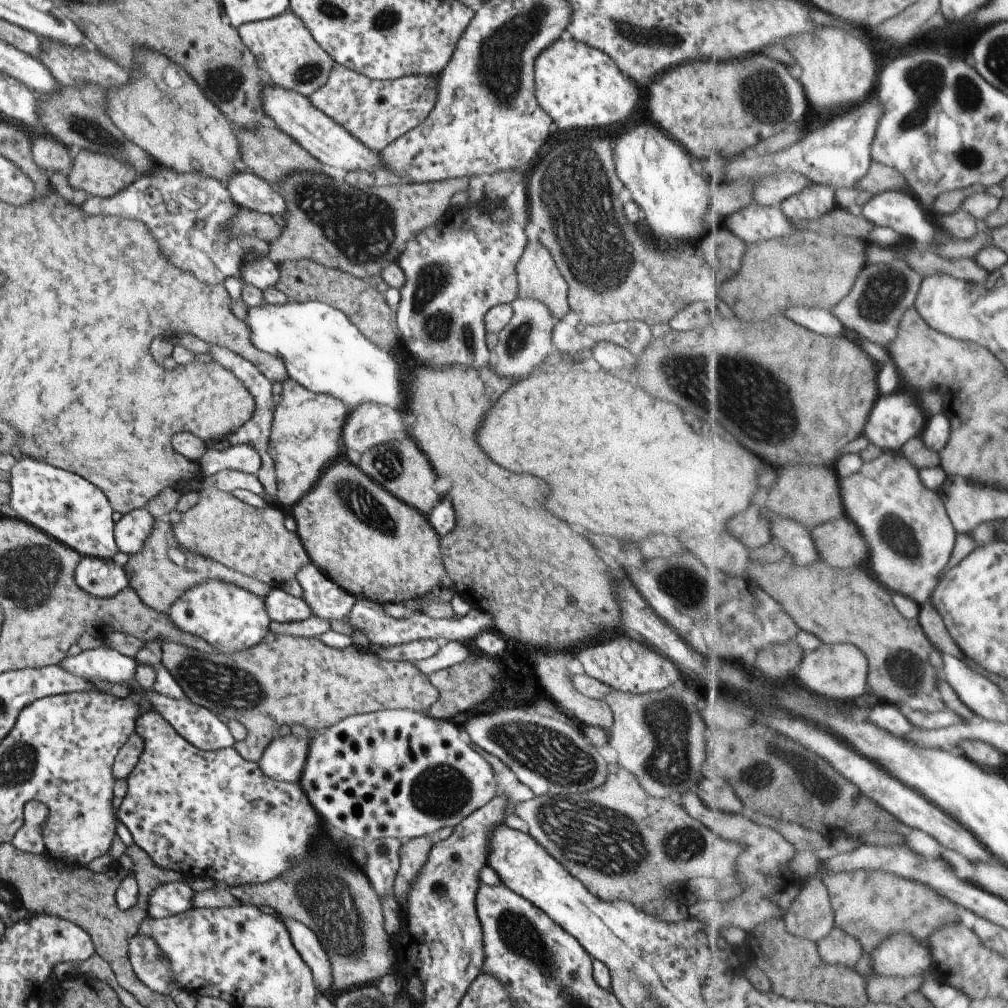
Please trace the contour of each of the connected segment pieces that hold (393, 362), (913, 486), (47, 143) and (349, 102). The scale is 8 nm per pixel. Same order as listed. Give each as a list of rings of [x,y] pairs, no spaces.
[[[288,297],[283,305],[261,302],[261,306],[251,306],[247,309],[244,323],[249,330],[251,344],[260,351],[279,358],[283,362],[286,376],[293,378],[299,386],[311,390],[313,394],[333,396],[341,400],[348,409],[363,402],[375,402],[407,417],[407,412],[403,410],[407,406],[407,383],[401,374],[403,368],[397,358],[388,354],[385,348],[375,345],[370,338],[364,337],[344,314],[329,304],[317,300],[295,302]]]
[[[886,451],[880,457],[863,463],[856,473],[839,477],[839,486],[841,486],[845,514],[859,529],[862,529],[868,540],[875,578],[893,593],[926,600],[931,598],[932,592],[937,588],[938,580],[952,565],[951,554],[955,550],[957,531],[941,500],[941,495],[936,490],[925,488],[919,472],[920,470],[917,470],[902,452]]]
[[[40,133],[40,136],[33,140],[31,154],[35,164],[47,170],[48,174],[59,170],[65,175],[72,164],[67,148],[46,133]]]
[[[334,63],[327,82],[311,92],[307,100],[371,152],[379,153],[387,144],[419,126],[429,116],[437,100],[435,78],[437,74],[411,74],[395,80],[371,80]]]

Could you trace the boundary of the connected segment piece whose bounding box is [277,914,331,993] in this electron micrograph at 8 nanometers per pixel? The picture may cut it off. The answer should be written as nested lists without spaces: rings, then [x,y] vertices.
[[[278,914],[277,917],[285,924],[294,948],[301,960],[309,967],[316,987],[324,993],[329,991],[331,989],[331,964],[317,936],[297,920],[285,918],[282,914]]]

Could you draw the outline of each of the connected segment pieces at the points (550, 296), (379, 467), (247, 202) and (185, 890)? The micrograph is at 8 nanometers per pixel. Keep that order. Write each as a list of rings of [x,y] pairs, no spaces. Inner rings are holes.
[[[527,241],[523,246],[523,252],[515,264],[516,282],[517,282],[517,298],[533,298],[539,300],[541,304],[547,306],[547,310],[551,312],[551,316],[555,320],[560,321],[565,313],[568,312],[567,304],[567,284],[563,280],[563,276],[559,274],[559,270],[553,262],[553,256],[549,254],[549,250],[539,242]]]
[[[410,433],[398,440],[383,442],[369,448],[367,452],[363,452],[358,462],[358,468],[397,500],[419,510],[421,514],[426,515],[433,510],[433,506],[436,504],[435,498],[437,498],[437,493],[431,490],[436,479],[435,472],[431,470],[431,464],[427,462],[425,454],[419,450]]]
[[[243,167],[225,182],[225,188],[239,207],[269,216],[285,212],[285,202],[276,189]]]
[[[183,879],[153,888],[147,898],[147,915],[153,920],[161,920],[189,910],[193,892],[187,882]]]

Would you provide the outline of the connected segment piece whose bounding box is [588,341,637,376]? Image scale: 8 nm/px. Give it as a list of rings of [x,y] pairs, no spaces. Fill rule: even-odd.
[[[605,341],[600,342],[601,344],[595,342],[588,349],[588,352],[589,356],[595,358],[603,368],[607,368],[607,370],[619,370],[619,373],[625,376],[635,370],[635,364],[637,364],[636,355],[629,354],[627,350],[617,346],[617,344],[605,343]]]

